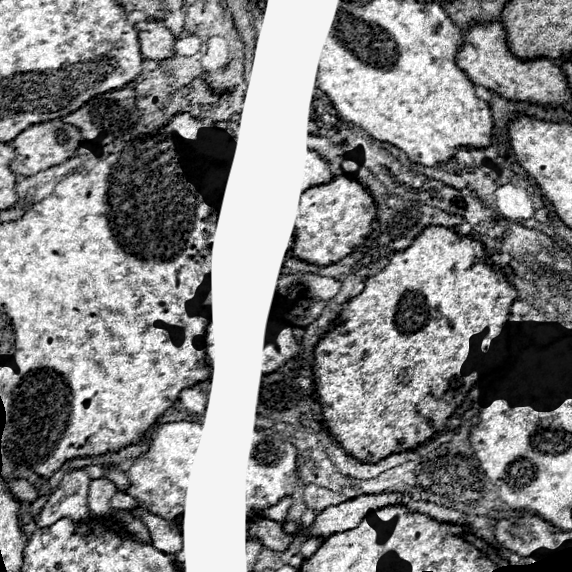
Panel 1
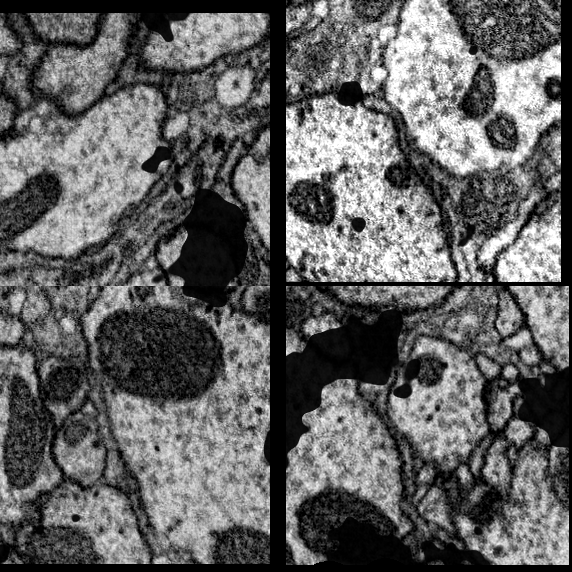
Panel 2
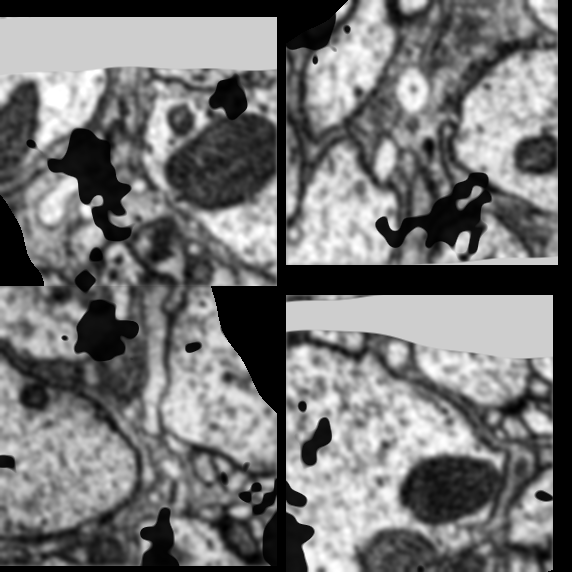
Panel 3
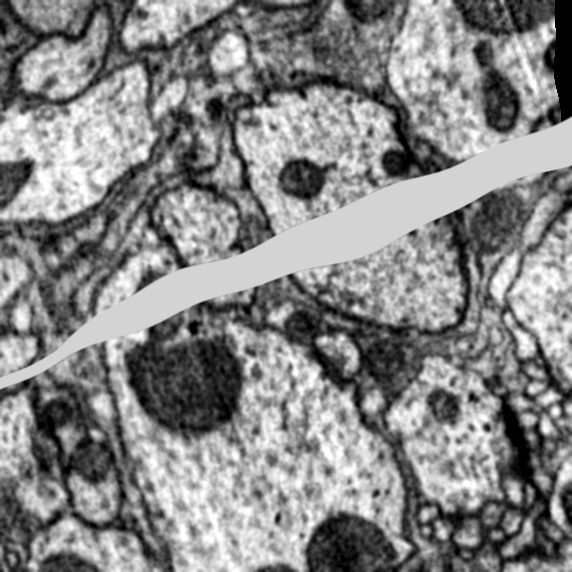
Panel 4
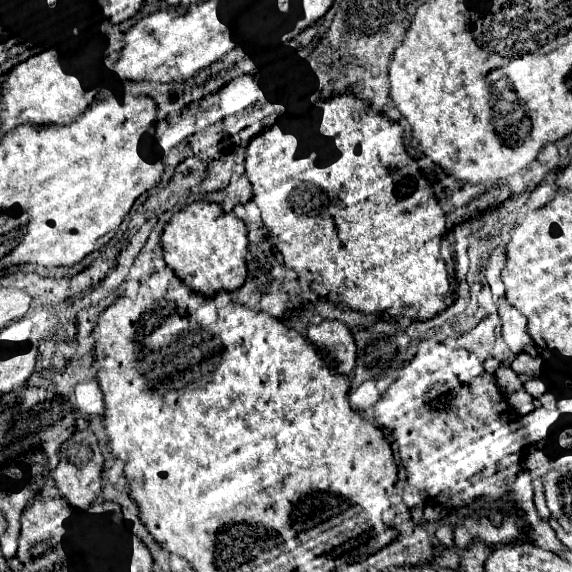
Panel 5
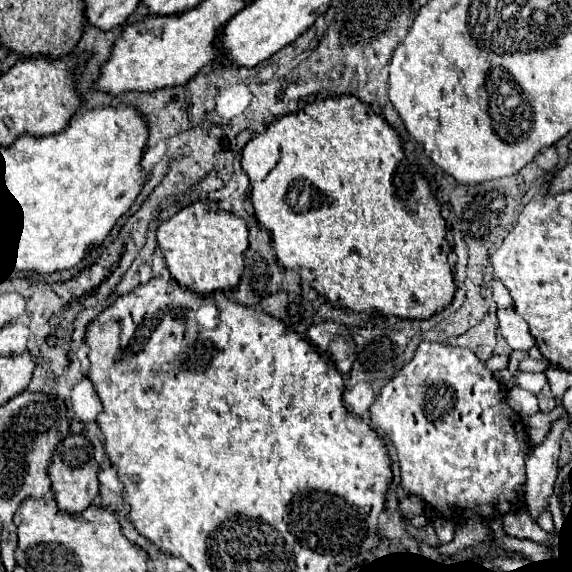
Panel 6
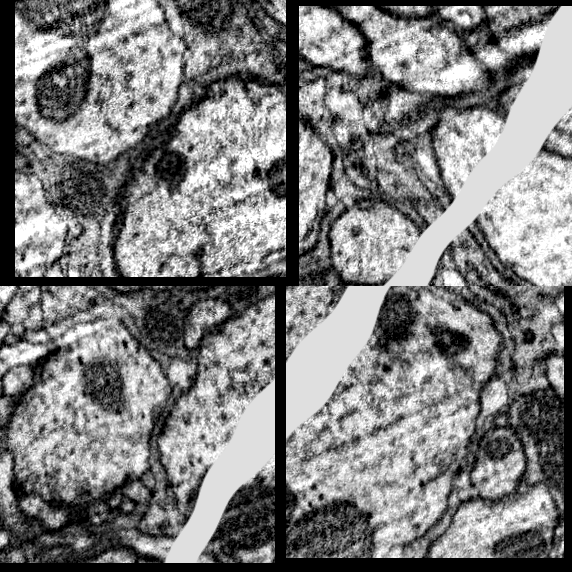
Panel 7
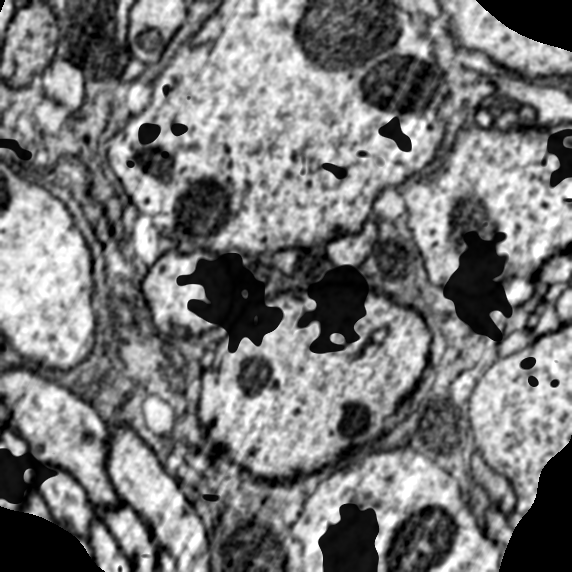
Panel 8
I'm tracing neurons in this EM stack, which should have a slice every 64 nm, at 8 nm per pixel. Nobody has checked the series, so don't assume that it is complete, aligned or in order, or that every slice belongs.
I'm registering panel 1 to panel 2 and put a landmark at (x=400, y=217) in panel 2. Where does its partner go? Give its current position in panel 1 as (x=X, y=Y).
(x=419, y=394)

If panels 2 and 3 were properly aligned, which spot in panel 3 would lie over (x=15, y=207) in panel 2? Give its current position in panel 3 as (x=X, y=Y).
(x=14, y=108)

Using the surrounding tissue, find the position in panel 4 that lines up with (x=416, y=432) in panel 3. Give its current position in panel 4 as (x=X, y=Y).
(x=356, y=484)

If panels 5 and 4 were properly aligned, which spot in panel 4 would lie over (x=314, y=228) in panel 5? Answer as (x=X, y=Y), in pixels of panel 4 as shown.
(x=303, y=205)

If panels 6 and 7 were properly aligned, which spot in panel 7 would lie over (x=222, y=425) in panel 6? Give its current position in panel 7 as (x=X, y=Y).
(x=358, y=422)

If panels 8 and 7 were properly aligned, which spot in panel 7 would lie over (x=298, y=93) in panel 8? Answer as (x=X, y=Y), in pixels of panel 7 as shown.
(x=354, y=464)

